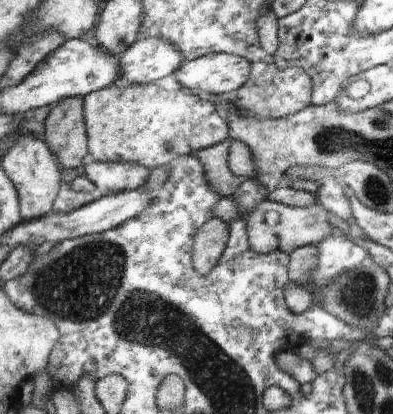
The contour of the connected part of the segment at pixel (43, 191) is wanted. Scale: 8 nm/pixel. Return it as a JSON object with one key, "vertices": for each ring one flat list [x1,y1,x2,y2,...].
{"vertices":[[18,132,18,138,11,144,2,158,1,167,17,187,20,196,21,212,24,221,37,219,52,211,54,201,62,182,62,174,56,166,56,154,48,150,42,138]]}

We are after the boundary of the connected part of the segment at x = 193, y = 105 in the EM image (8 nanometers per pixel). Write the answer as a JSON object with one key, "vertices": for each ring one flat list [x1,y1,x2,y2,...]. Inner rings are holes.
{"vertices":[[155,83,121,84,100,89,83,100,85,125,89,129,90,158,94,161,136,163,149,169,165,167,179,156,190,155,230,138,229,126,216,113,215,106,186,87,167,91]]}

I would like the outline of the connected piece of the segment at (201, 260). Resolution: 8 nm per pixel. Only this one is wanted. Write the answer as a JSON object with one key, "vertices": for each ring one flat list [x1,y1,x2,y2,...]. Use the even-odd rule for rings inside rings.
{"vertices":[[218,217,203,224,193,240,193,267,205,275,223,255,229,237,229,225]]}

